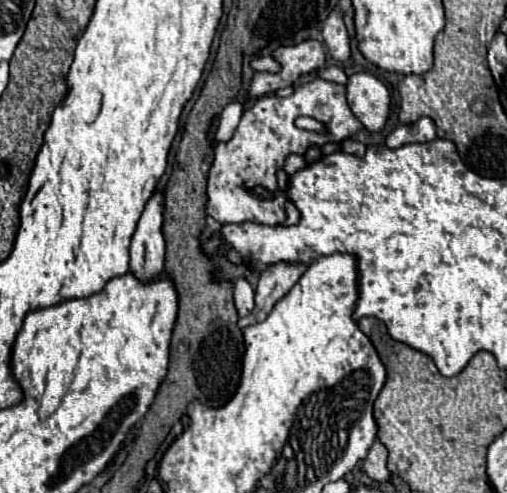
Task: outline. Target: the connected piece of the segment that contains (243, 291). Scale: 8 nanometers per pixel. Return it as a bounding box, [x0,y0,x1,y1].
[235,278,253,318]

